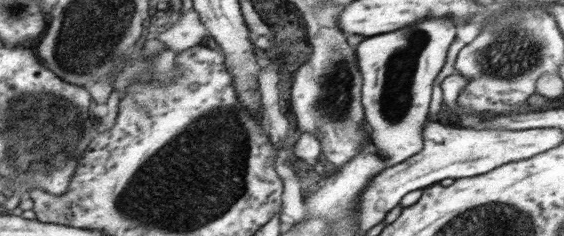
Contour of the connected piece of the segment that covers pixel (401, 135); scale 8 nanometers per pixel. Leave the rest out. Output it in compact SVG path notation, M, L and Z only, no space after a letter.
M424 19L422 23L404 27L394 33L366 37L357 45L357 58L360 60L364 76L362 104L364 104L365 121L372 128L371 147L378 152L378 155L386 157L386 164L390 168L412 158L425 147L424 131L430 113L432 85L446 62L446 52L450 43L456 38L456 25L454 19Z

